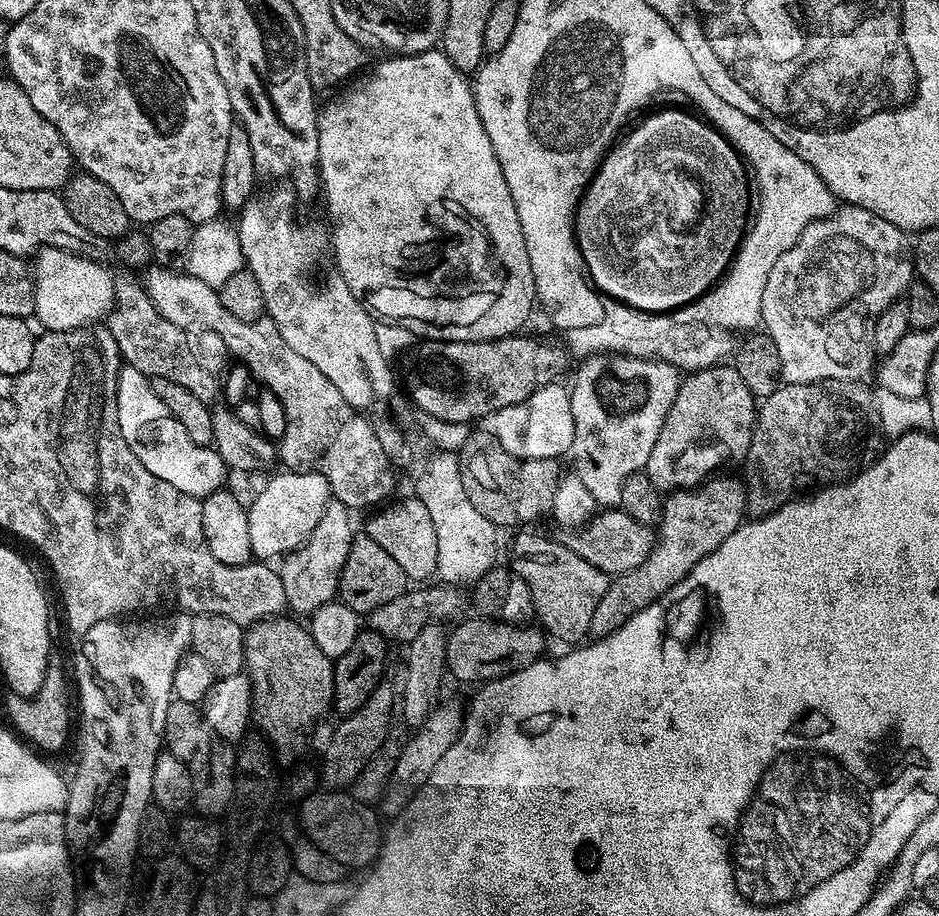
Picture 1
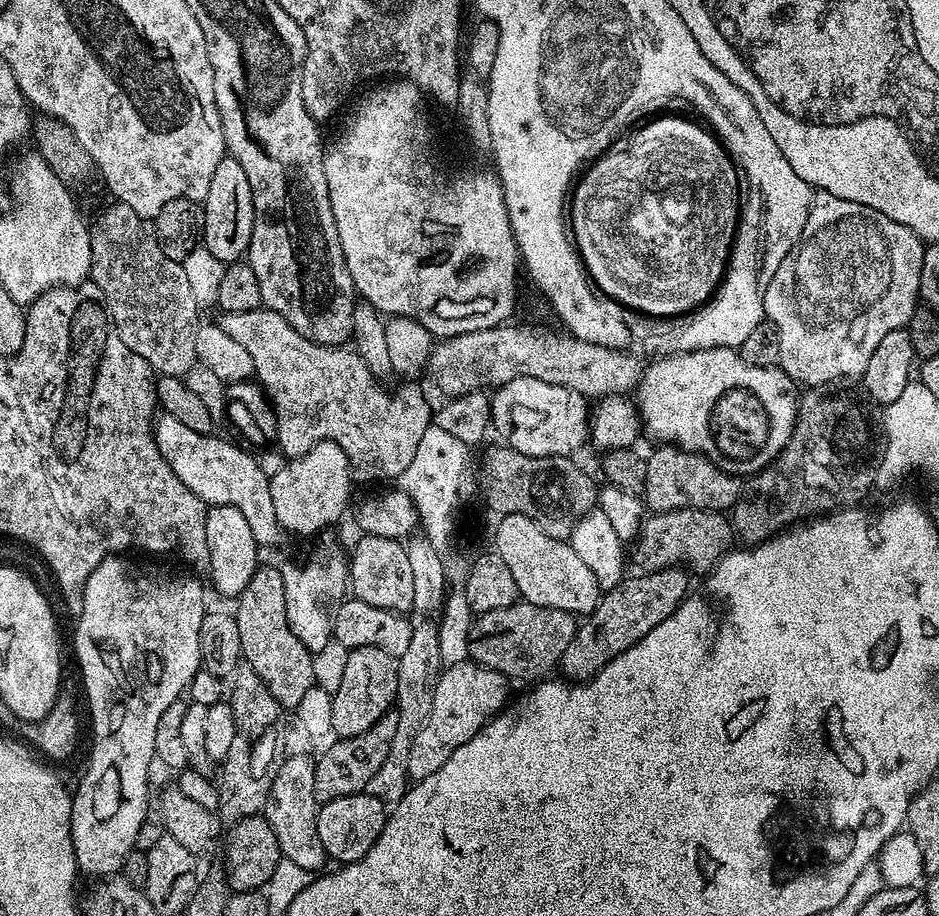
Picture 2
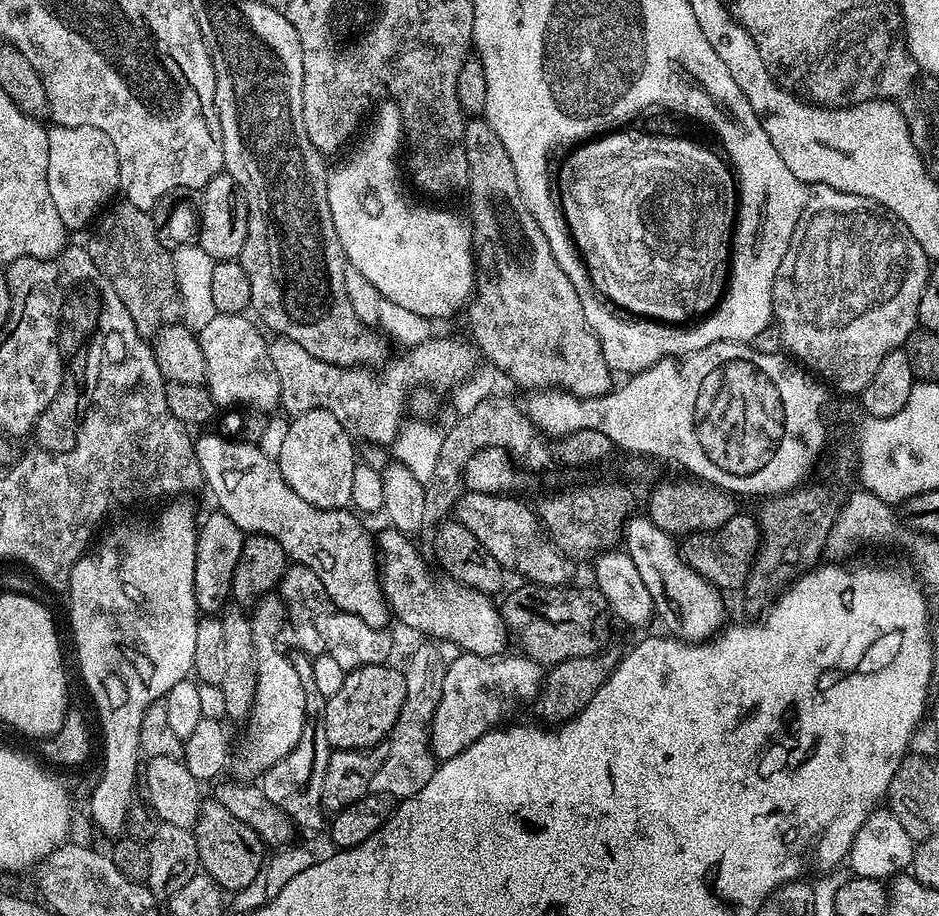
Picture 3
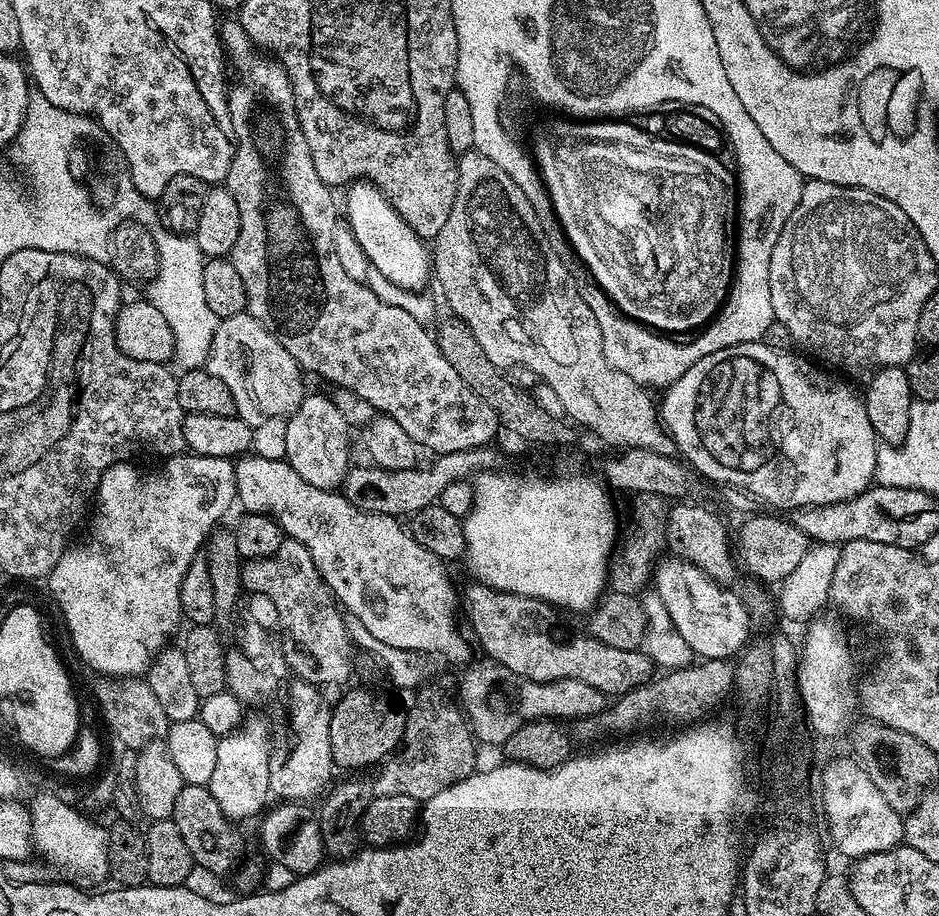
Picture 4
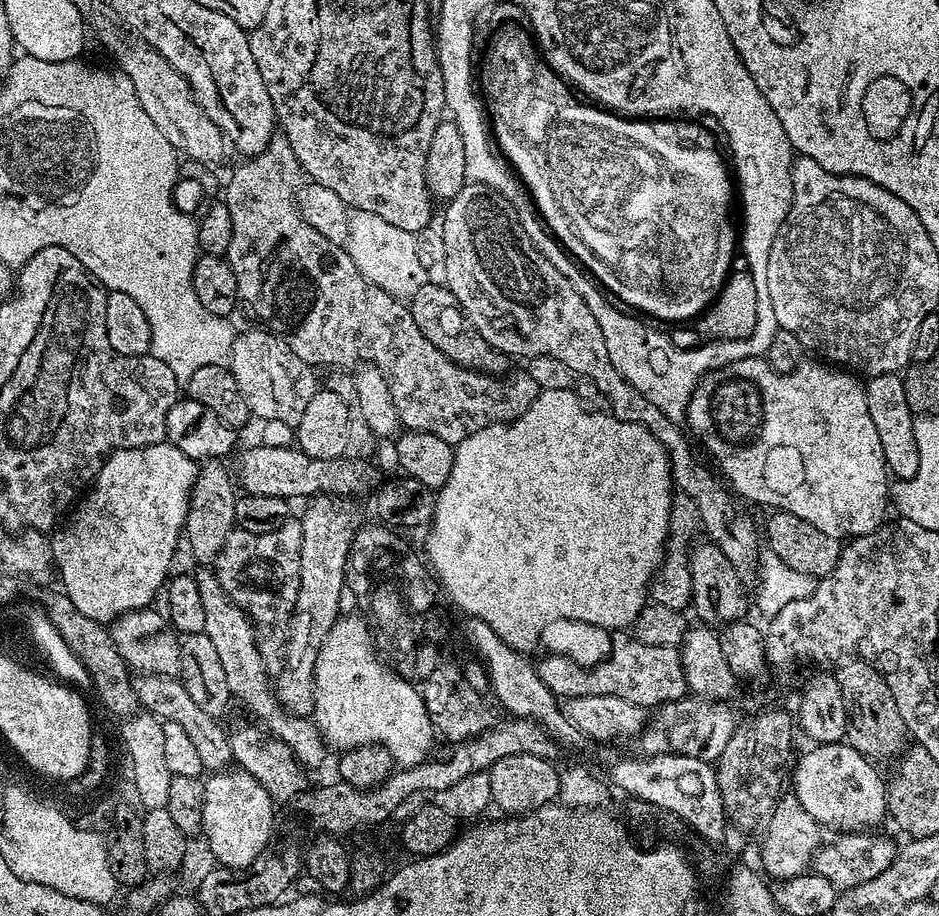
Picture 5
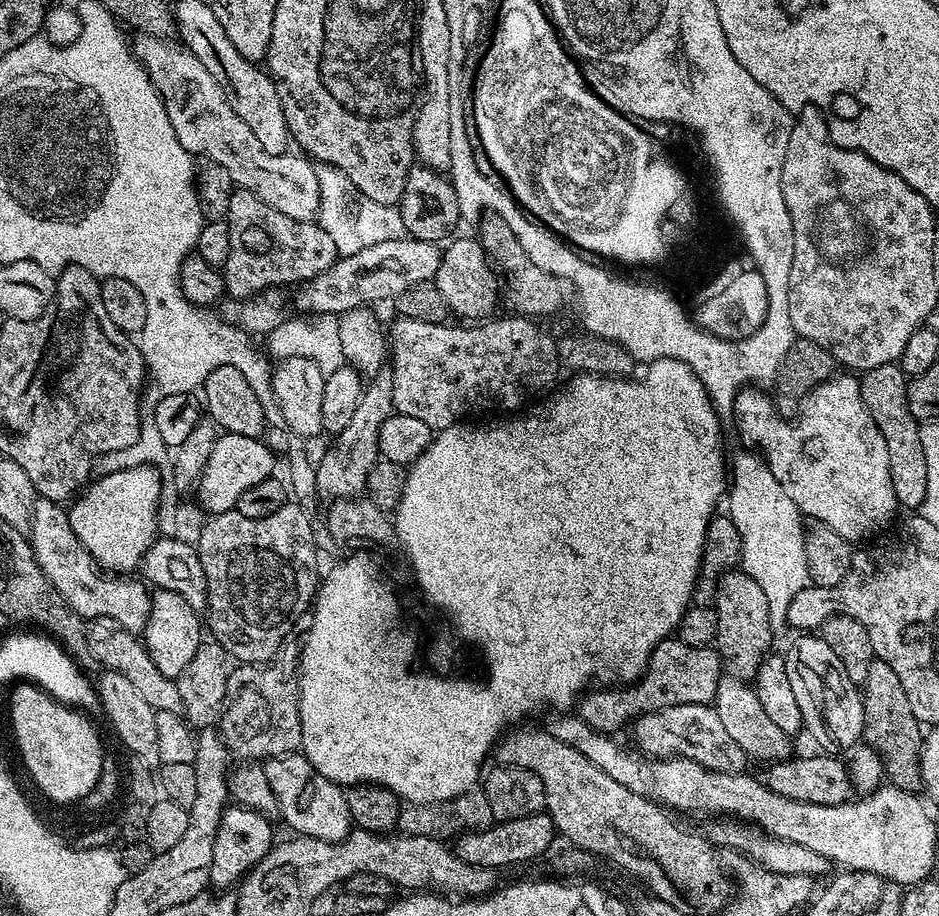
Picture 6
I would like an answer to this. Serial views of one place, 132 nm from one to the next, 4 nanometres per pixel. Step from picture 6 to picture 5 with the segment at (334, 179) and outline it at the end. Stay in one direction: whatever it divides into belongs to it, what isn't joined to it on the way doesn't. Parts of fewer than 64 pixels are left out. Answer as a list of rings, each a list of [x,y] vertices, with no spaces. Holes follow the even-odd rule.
[[[353,211],[348,217],[348,243],[346,251],[358,266],[362,278],[366,278],[369,284],[378,286],[386,290],[391,296],[397,298],[411,298],[413,294],[429,283],[430,276],[424,269],[424,264],[420,261],[420,248],[416,245],[417,233],[410,230],[398,230],[398,226],[390,226],[390,222],[385,222],[383,218],[378,218],[378,214],[366,214],[365,212]]]

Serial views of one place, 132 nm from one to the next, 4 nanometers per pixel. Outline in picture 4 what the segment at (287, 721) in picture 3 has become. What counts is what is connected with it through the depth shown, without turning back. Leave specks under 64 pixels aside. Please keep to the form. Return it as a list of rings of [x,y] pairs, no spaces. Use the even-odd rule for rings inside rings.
[[[249,715],[241,723],[240,727],[229,732],[227,736],[217,739],[218,759],[214,765],[214,774],[210,774],[208,789],[210,794],[214,794],[214,799],[218,801],[218,806],[222,806],[222,814],[228,816],[233,822],[241,822],[247,816],[259,817],[265,811],[264,803],[270,800],[268,787],[270,786],[270,762],[268,757],[271,753],[273,741],[268,740],[268,724],[260,716]]]

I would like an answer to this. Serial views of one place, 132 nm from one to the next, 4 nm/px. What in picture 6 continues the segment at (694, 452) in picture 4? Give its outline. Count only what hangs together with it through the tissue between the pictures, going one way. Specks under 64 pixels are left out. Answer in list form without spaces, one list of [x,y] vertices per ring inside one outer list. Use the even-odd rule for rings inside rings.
[[[852,374],[844,375],[848,376],[831,376],[807,393],[796,420],[783,420],[778,413],[772,412],[772,404],[764,393],[767,391],[756,386],[741,388],[730,405],[730,411],[736,415],[736,428],[741,438],[761,448],[757,449],[762,453],[770,474],[778,478],[782,490],[786,490],[790,502],[798,506],[801,514],[810,520],[826,522],[830,530],[838,530],[838,534],[850,542],[864,542],[893,523],[892,515],[898,512],[898,505],[890,482],[890,450],[886,450],[886,438],[882,438],[882,430],[878,430],[874,418],[870,418],[866,402],[862,402],[859,379]]]

